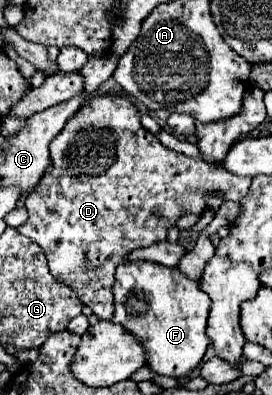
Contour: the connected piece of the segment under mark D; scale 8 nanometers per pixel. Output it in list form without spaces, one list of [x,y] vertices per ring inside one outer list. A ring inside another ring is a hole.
[[[106,92],[106,94],[96,94],[92,96],[90,102],[86,102],[68,122],[66,126],[62,128],[62,132],[50,142],[50,158],[52,158],[52,170],[48,174],[42,176],[42,180],[38,182],[38,186],[28,194],[26,198],[26,210],[28,210],[28,220],[18,226],[16,230],[24,236],[28,236],[32,242],[36,242],[46,258],[48,258],[48,266],[50,266],[50,274],[60,280],[62,284],[70,286],[76,296],[80,298],[80,302],[84,306],[90,306],[92,312],[98,316],[98,320],[110,320],[112,314],[114,314],[114,302],[112,302],[112,284],[114,284],[114,270],[116,266],[124,260],[124,256],[128,252],[132,252],[134,248],[140,248],[140,246],[150,246],[150,244],[156,244],[156,242],[162,242],[166,240],[166,232],[170,226],[176,224],[176,218],[182,214],[182,212],[194,212],[194,214],[202,214],[206,210],[206,196],[210,194],[220,194],[224,200],[232,200],[232,202],[238,202],[240,198],[244,198],[244,194],[248,194],[248,188],[250,188],[250,178],[242,178],[242,176],[234,176],[230,174],[228,170],[224,170],[222,166],[208,166],[204,160],[196,160],[196,158],[188,158],[180,152],[174,152],[166,146],[160,144],[160,140],[146,132],[140,124],[140,110],[126,98],[126,96],[120,96],[120,94],[114,94],[114,92]]]

